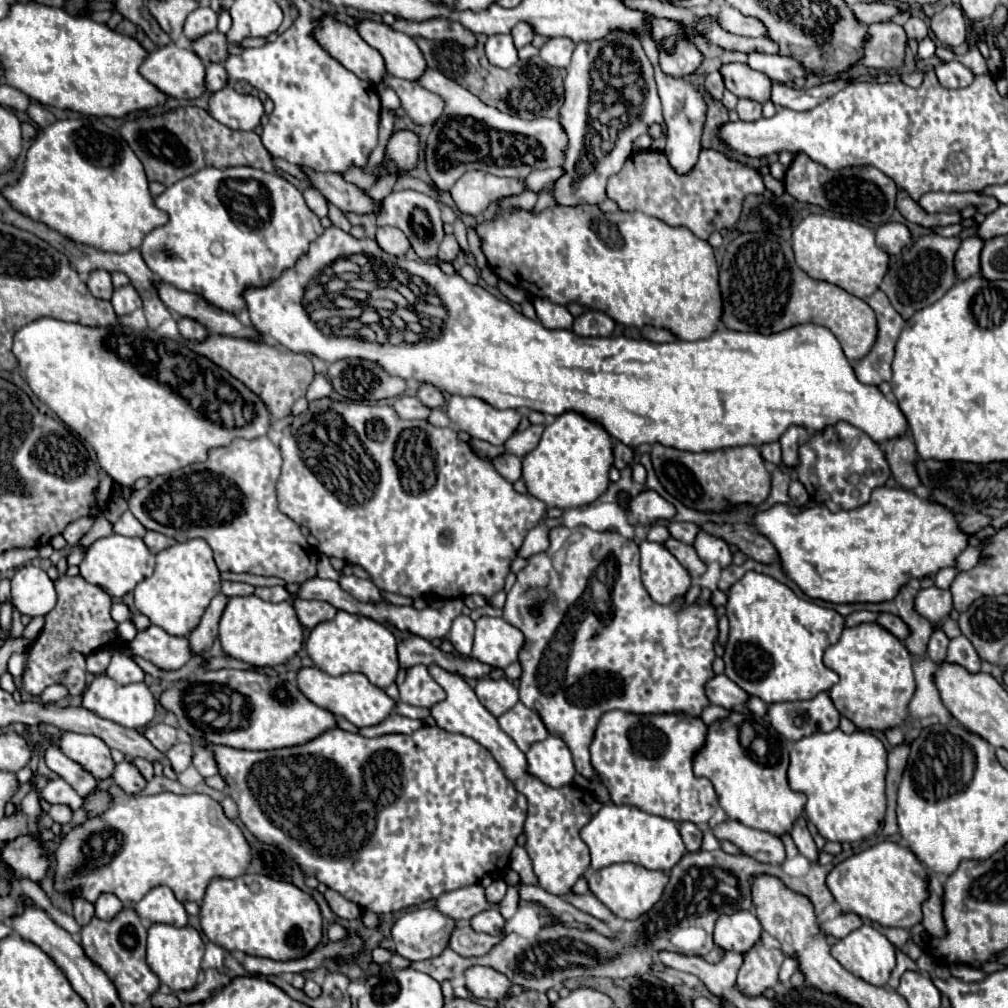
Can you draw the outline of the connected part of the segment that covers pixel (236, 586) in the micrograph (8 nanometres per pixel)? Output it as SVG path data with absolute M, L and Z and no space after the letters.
M221 581L221 591L227 597L235 597L235 595L251 595L255 591L253 585L247 583L235 583L235 581Z

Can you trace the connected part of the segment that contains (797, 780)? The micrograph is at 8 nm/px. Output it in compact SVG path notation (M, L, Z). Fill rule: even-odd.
M835 729L831 733L813 733L799 739L791 751L789 785L807 795L805 813L827 841L851 843L873 835L885 817L885 745L867 731L851 735Z

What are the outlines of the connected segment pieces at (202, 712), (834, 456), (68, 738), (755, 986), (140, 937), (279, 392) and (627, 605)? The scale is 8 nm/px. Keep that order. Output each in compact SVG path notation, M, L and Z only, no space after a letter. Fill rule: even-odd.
M215 669L201 671L191 679L179 679L159 697L159 705L177 717L179 727L193 739L197 731L201 739L211 745L227 745L235 749L279 749L283 745L301 745L333 729L335 717L311 703L297 685L283 681L277 675L263 675L257 671ZM191 689L199 689L193 703L185 697Z
M839 421L827 429L827 433L815 433L815 437L799 449L799 465L795 467L799 481L805 485L813 501L825 503L831 511L857 509L869 501L871 489L883 485L891 477L887 461L883 461L883 451L871 437L861 429Z
M63 731L57 745L67 757L79 761L89 773L95 773L95 777L99 777L101 781L111 777L115 763L103 739L95 735Z
M761 943L755 945L755 949L749 949L745 955L745 961L739 969L737 987L749 995L761 995L765 989L773 987L779 979L779 969L783 963L783 953L779 949L765 949Z
M123 909L113 921L93 917L91 923L81 929L81 947L107 973L111 983L117 987L121 1001L127 1005L145 1003L159 987L159 977L145 963L145 943L147 929L141 925L139 915L129 909Z
M209 335L203 343L189 343L195 353L203 353L207 359L211 359L221 369L229 371L235 379L239 379L243 385L247 385L269 409L271 419L283 419L291 413L291 407L297 399L305 397L307 387L311 385L315 373L313 365L305 355L299 353L281 353L279 347L251 341L251 339L235 339L235 337L223 337L223 335Z
M585 525L573 529L577 535L573 543L567 543L567 529L557 527L551 529L551 545L547 551L531 555L527 565L517 573L517 581L513 589L519 589L517 607L519 607L519 631L525 635L525 645L519 651L521 663L521 683L519 683L519 699L529 709L537 711L549 735L561 737L573 753L573 763L579 775L587 779L597 779L597 771L591 765L589 745L595 737L595 727L603 713L619 709L635 715L649 713L687 713L691 717L701 717L701 711L709 705L705 695L705 683L715 677L711 663L715 659L715 641L717 641L717 611L711 601L699 605L691 603L685 607L685 599L677 597L669 605L655 603L649 593L643 589L639 575L639 547L633 539L625 539L617 531L593 531ZM557 551L565 551L567 557L567 573L559 573L553 567L553 555ZM607 559L607 603L595 601L591 587L593 577L601 563ZM529 587L545 587L555 595L555 605L545 599L529 599L525 591ZM541 601L539 615L533 615L533 605ZM589 607L591 613L573 613L573 609Z

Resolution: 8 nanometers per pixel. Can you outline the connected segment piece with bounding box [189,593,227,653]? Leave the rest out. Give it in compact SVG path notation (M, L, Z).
M217 593L211 599L199 627L189 635L193 653L203 653L203 651L211 649L211 643L217 637L217 625L219 625L219 619L221 619L221 613L223 613L225 605L227 605L227 597L223 593Z

